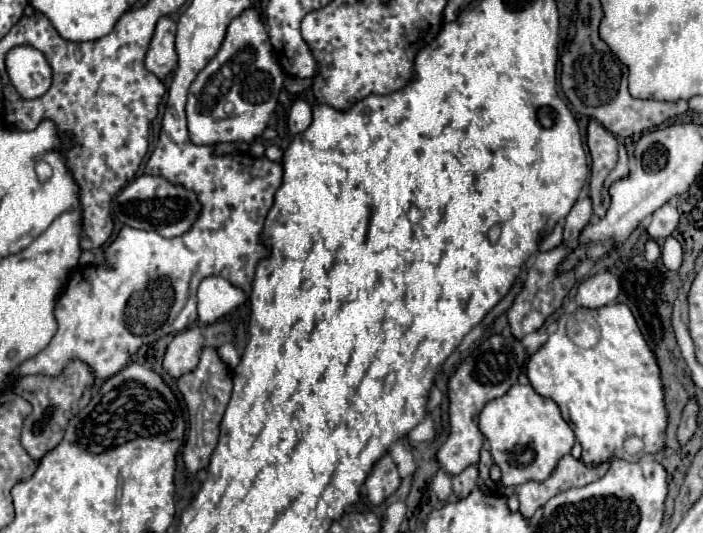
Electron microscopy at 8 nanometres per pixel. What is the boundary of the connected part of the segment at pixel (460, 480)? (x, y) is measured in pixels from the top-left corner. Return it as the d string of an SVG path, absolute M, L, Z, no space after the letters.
M467 466L461 474L453 476L453 492L465 498L477 486L477 466Z

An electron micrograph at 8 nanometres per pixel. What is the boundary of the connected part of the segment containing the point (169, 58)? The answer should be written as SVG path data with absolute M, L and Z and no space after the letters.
M167 16L159 18L159 22L155 26L155 34L153 34L149 50L147 50L147 56L145 56L145 68L151 70L161 80L165 80L165 76L171 74L177 66L175 32L177 32L177 26L171 18L167 18Z

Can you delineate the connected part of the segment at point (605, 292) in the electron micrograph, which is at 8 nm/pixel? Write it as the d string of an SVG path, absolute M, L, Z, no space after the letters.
M597 272L591 278L583 280L577 288L575 302L577 306L585 308L601 308L609 302L613 302L619 294L619 280L611 272Z

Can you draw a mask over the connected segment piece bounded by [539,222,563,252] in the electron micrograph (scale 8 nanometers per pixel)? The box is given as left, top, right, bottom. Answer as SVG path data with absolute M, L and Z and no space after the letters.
M557 222L555 228L543 238L539 250L545 252L545 250L551 250L551 248L557 248L561 244L561 240L563 240L563 222Z

